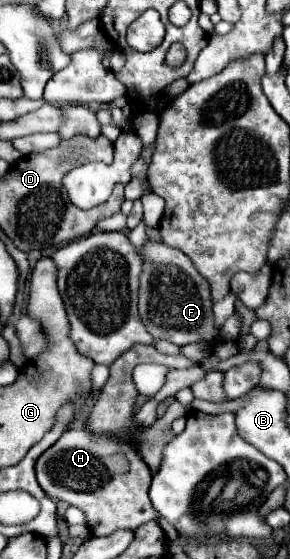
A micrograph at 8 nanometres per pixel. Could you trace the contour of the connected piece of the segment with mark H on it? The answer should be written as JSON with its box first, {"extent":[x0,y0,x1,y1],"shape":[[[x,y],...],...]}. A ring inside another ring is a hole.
{"extent":[36,428,158,536],"shape":[[[68,428],[60,440],[50,446],[36,462],[36,478],[40,488],[54,500],[68,502],[84,510],[92,536],[112,534],[118,528],[138,528],[146,522],[158,522],[148,488],[152,482],[152,470],[142,460],[136,448],[120,436],[92,436],[88,430]],[[116,456],[124,456],[126,466],[112,466]]]}

